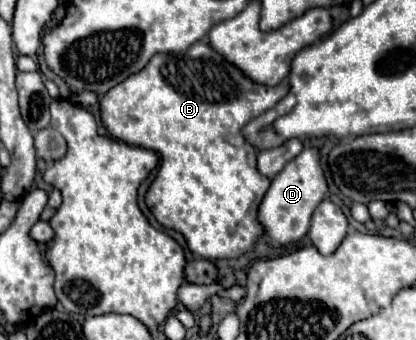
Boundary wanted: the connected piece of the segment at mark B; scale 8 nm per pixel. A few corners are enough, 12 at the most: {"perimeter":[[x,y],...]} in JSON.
{"perimeter":[[200,40],[104,94],[114,140],[162,162],[146,206],[238,258],[270,180],[242,136],[262,86]]}

